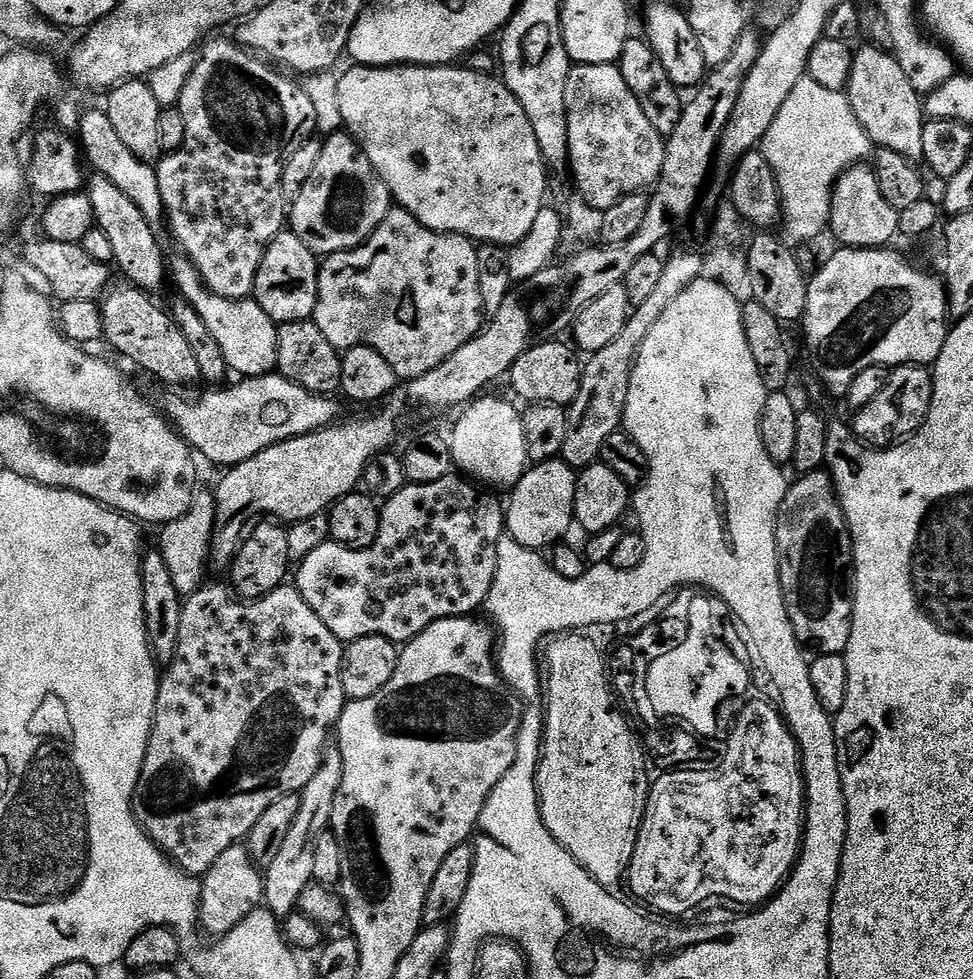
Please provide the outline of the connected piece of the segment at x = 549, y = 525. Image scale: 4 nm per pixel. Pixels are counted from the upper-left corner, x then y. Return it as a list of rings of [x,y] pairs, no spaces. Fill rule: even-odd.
[[[563,460],[536,462],[511,489],[512,501],[506,504],[506,532],[523,548],[548,550],[561,543],[574,528],[574,494],[577,473]],[[545,548],[545,549],[544,549]]]

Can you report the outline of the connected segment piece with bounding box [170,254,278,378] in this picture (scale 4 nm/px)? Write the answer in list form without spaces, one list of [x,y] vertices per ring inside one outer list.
[[[176,254],[170,260],[170,280],[176,283],[176,288],[181,297],[188,301],[194,310],[198,310],[198,318],[206,322],[214,342],[218,342],[219,349],[226,358],[229,369],[237,372],[237,377],[266,376],[277,371],[276,351],[278,350],[277,324],[258,306],[254,298],[246,300],[231,300],[214,294],[202,282],[198,270],[188,261],[183,254]]]

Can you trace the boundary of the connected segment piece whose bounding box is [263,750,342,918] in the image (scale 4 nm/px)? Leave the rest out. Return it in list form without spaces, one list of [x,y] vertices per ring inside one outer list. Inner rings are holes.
[[[332,750],[327,753],[322,766],[299,793],[300,809],[297,817],[290,826],[290,832],[286,834],[286,840],[282,842],[282,850],[274,854],[274,862],[263,873],[264,878],[264,904],[278,918],[291,916],[297,911],[302,890],[313,883],[314,874],[314,842],[318,834],[329,831],[332,822],[332,807],[334,798],[340,789],[342,782],[342,758],[339,751]]]

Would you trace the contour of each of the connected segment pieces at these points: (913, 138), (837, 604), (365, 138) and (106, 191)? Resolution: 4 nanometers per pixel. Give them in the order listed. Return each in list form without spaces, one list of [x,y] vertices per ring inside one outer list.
[[[880,46],[856,48],[852,58],[852,73],[846,95],[856,115],[856,121],[866,130],[876,148],[889,148],[913,162],[923,161],[922,130],[926,117],[922,96],[915,92],[891,51]]]
[[[827,471],[806,472],[796,479],[800,480],[793,479],[789,483],[786,498],[782,498],[776,515],[776,557],[780,563],[782,594],[799,644],[812,654],[838,656],[847,650],[852,629],[852,536],[848,533],[848,524],[844,521],[840,499],[836,496],[832,477]]]
[[[398,64],[390,68],[352,66],[345,76],[341,75],[338,79],[338,110],[347,135],[351,136],[368,155],[382,182],[386,182],[393,201],[410,214],[414,214],[414,218],[418,218],[418,222],[422,222],[422,226],[430,230],[448,232],[451,236],[464,236],[480,244],[513,246],[520,244],[526,238],[531,227],[534,226],[535,218],[546,206],[544,195],[548,192],[550,172],[538,150],[538,138],[534,138],[534,126],[530,126],[530,118],[526,118],[526,110],[522,110],[518,98],[514,98],[512,91],[504,85],[503,79],[495,75],[483,76],[473,72],[471,67],[450,64],[439,64],[433,68],[421,64]]]
[[[92,174],[87,177],[86,195],[90,206],[94,206],[96,227],[102,230],[102,234],[106,234],[106,238],[110,238],[115,267],[118,272],[120,267],[124,275],[121,277],[149,294],[156,294],[164,280],[166,284],[166,256],[164,260],[160,240],[156,237],[157,229],[142,214],[142,210],[138,210],[138,206],[134,206],[134,202],[130,202],[130,198],[126,198],[126,194],[122,194],[122,190],[118,190],[118,186],[114,186],[114,182],[104,176]]]

